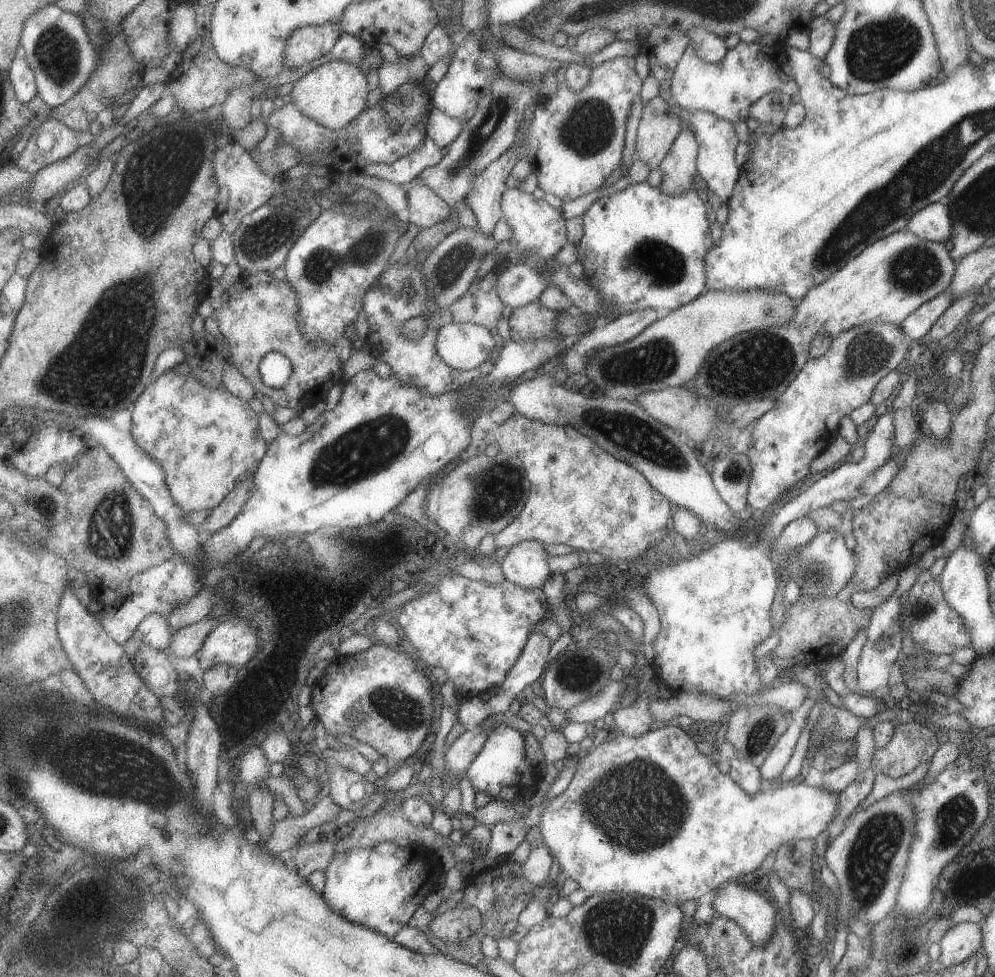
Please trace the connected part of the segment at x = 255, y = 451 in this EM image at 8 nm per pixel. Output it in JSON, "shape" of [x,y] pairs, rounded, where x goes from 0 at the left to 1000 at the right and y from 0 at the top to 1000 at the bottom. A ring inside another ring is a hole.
{"shape":[[[170,378],[149,394],[132,419],[132,443],[138,454],[164,476],[176,514],[190,526],[196,522],[217,521],[233,506],[240,493],[257,485],[271,459],[262,446],[260,430],[260,424],[250,416],[250,411],[236,405],[226,395],[213,398],[192,382],[184,385]]]}

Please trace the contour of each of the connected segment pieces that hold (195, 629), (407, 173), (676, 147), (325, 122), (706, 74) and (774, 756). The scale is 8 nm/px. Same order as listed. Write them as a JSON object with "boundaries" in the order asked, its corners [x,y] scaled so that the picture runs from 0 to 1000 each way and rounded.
{"boundaries":[[[[208,629],[200,637],[183,643],[180,647],[174,650],[174,655],[171,661],[171,668],[182,673],[190,673],[196,671],[198,667],[204,663],[206,654],[213,649],[214,645],[218,643],[223,637],[220,632],[212,633]]],[[[427,138],[425,143],[407,160],[401,161],[393,168],[366,168],[363,178],[385,183],[398,189],[411,188],[426,172],[439,168],[445,157],[446,155],[437,149],[437,146]]],[[[688,130],[681,135],[675,145],[672,156],[661,168],[665,183],[662,188],[663,197],[669,200],[683,200],[689,194],[696,193],[699,173],[699,158],[702,147],[694,134]]],[[[344,61],[331,62],[306,76],[305,80],[295,86],[292,104],[301,108],[307,119],[330,132],[338,134],[347,131],[368,111],[367,102],[371,92],[367,77],[358,66]]],[[[743,42],[737,49],[731,50],[729,57],[720,64],[706,62],[696,47],[690,47],[674,77],[672,91],[682,111],[692,115],[717,116],[717,119],[732,123],[737,128],[751,123],[752,111],[768,96],[783,93],[794,99],[803,95],[787,42],[775,46]]],[[[808,715],[804,724],[797,727],[795,731],[795,738],[791,744],[791,747],[785,751],[781,756],[781,759],[777,763],[777,766],[773,769],[771,776],[767,779],[767,782],[762,786],[764,788],[764,795],[767,798],[779,798],[783,796],[783,792],[787,790],[789,782],[793,780],[795,776],[795,770],[797,770],[797,764],[801,759],[803,749],[808,745],[808,739],[813,726],[817,723],[819,716]]]]}

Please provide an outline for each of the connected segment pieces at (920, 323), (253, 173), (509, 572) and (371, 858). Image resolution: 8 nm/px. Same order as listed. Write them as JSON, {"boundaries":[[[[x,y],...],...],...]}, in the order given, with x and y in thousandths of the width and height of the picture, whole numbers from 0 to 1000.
{"boundaries":[[[[950,296],[946,301],[939,303],[935,308],[924,312],[916,321],[913,321],[903,333],[911,346],[919,349],[933,341],[936,333],[956,313],[955,297]]],[[[229,146],[227,150],[217,154],[215,175],[217,187],[221,193],[217,221],[222,224],[229,238],[234,240],[239,231],[242,231],[246,221],[262,213],[274,199],[279,197],[285,202],[287,187],[280,190],[276,184],[270,182],[256,161],[240,146]]],[[[527,553],[521,555],[507,564],[507,570],[504,574],[504,585],[507,592],[516,598],[529,603],[542,603],[546,596],[548,596],[548,593],[554,588],[550,577],[551,569],[546,562],[546,556],[542,554]]],[[[385,861],[373,868],[338,872],[327,893],[329,903],[323,915],[329,925],[349,942],[394,960],[408,947],[426,919],[438,911],[443,890],[443,882],[436,870],[414,864],[404,867]]]]}

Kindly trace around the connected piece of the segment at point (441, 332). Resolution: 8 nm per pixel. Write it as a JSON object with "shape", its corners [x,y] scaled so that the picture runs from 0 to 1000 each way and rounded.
{"shape":[[[451,331],[440,336],[437,359],[447,373],[470,380],[493,368],[496,348],[483,333]]]}

